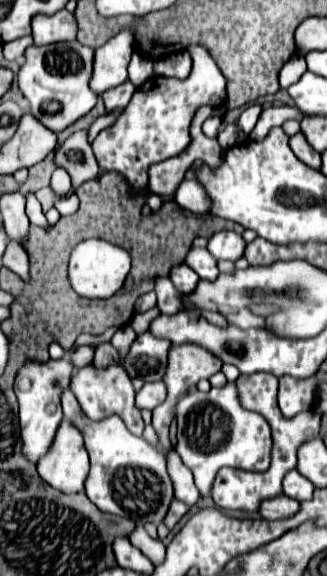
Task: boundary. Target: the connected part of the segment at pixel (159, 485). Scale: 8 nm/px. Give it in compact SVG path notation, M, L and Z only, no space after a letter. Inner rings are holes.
M70 389L62 393L64 417L72 421L74 427L84 437L86 449L90 453L90 471L84 481L84 491L88 499L100 509L114 515L130 517L132 521L152 521L162 523L168 505L172 501L172 481L166 473L166 457L154 445L142 437L132 435L118 415L104 417L102 421L88 419Z

